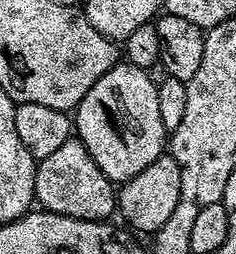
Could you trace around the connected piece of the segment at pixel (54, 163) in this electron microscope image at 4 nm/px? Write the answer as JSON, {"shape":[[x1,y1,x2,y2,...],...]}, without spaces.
{"shape":[[72,139,61,143,53,155,35,167,35,201,46,212,65,215,73,219,86,221,107,221,110,213,117,209,117,189,111,180,93,163,93,155,83,146,83,142]]}

